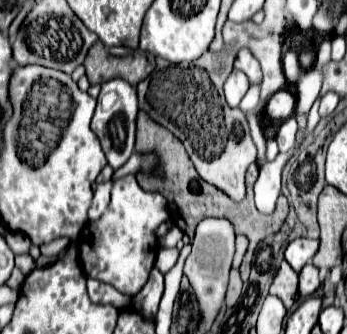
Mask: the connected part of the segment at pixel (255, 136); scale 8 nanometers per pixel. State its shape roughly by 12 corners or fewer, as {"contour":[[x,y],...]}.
{"contour":[[249,113],[247,121],[257,147],[257,165],[263,166],[265,137],[257,113]]}

